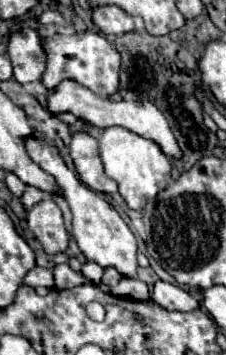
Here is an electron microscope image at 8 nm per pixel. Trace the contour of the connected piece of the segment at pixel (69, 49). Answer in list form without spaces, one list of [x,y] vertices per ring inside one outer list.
[[[94,30],[76,32],[72,36],[56,34],[52,38],[44,38],[46,48],[46,72],[42,76],[42,84],[52,90],[66,78],[78,80],[82,86],[88,86],[92,92],[100,96],[110,96],[118,90],[118,72],[120,72],[120,52],[100,34]]]

